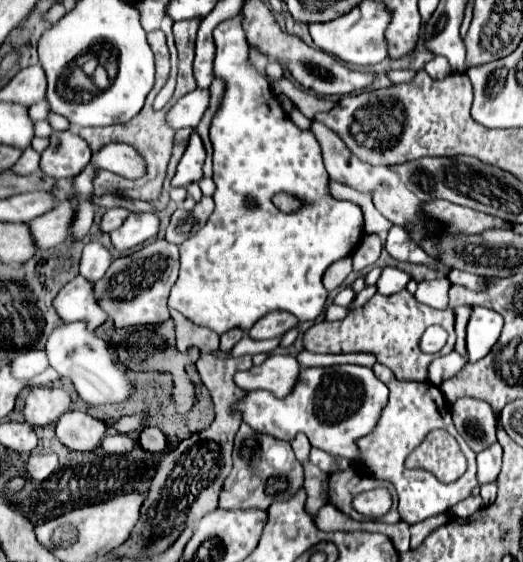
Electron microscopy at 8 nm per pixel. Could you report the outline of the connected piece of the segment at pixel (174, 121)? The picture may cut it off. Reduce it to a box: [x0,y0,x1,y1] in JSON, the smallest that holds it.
[170,89,210,129]

